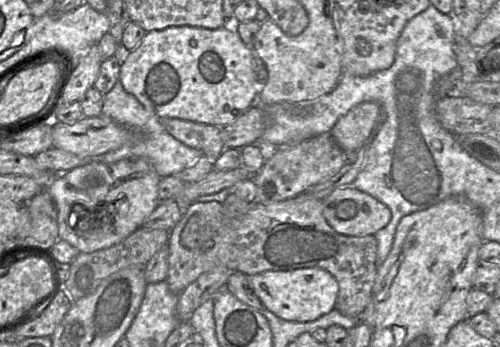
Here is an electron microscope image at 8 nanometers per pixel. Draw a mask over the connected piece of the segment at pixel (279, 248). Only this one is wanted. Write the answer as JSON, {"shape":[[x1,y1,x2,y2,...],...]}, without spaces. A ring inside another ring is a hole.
{"shape":[[309,193,271,204,253,203,249,211,241,216,229,218,224,214,223,204,216,201,192,202,181,220,169,232,168,275,165,279,170,291,179,295,201,274,224,266,231,271,245,275,261,274,267,271,290,271,301,268,317,267,328,271,338,283,338,296,335,308,344,316,360,318,372,296,378,267,377,240,374,235,346,236,336,232,323,216,322,200],[200,214,210,225,213,246,207,250,189,249,181,243,181,233,190,216]]}

